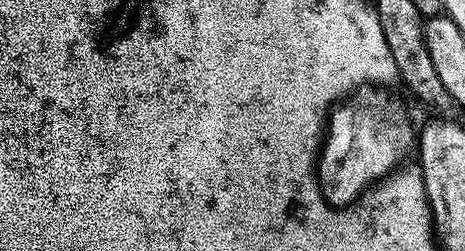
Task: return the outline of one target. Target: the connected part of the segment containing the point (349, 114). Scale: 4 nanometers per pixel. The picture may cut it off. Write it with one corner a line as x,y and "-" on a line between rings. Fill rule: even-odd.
364,89
364,94
356,102
347,100
336,105
327,119
325,137
317,155
317,177
324,198
336,208
351,205
364,190
387,177
400,164
406,163
403,161
406,160
407,153
410,150
412,153
413,150
413,126
411,130
406,116
403,115
402,104
394,102
387,94
374,94
371,90
374,89

